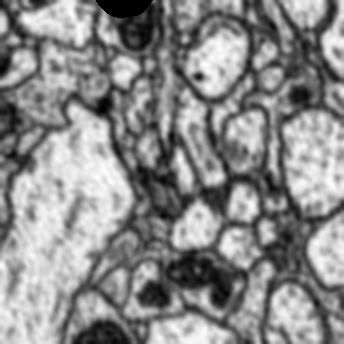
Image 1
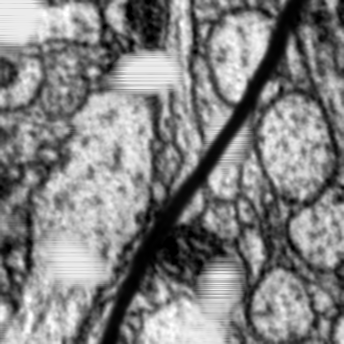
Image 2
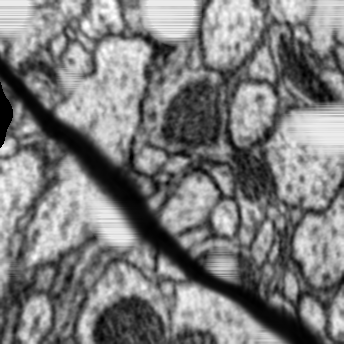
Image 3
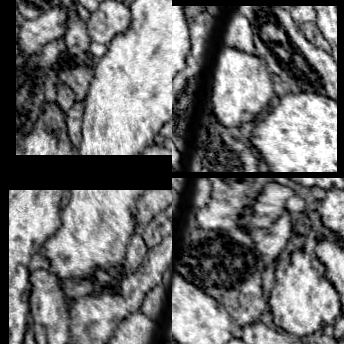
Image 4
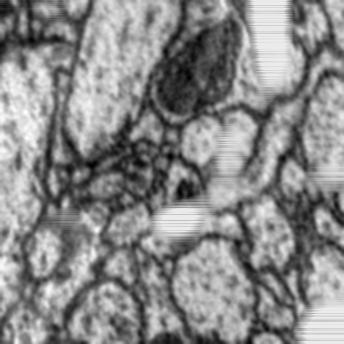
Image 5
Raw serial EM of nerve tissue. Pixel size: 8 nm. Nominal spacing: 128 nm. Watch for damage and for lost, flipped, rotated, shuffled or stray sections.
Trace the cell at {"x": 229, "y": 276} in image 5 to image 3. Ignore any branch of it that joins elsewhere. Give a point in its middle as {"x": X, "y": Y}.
{"x": 236, "y": 319}

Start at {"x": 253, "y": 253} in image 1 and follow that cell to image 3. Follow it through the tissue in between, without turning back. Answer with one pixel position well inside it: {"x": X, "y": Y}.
{"x": 225, "y": 219}

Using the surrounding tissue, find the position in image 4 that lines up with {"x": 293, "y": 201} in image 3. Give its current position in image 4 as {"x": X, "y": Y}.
{"x": 308, "y": 187}

